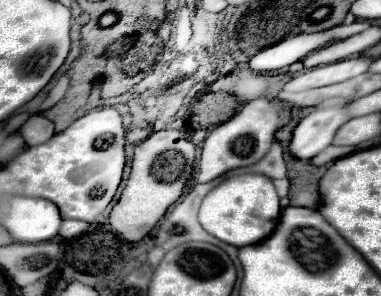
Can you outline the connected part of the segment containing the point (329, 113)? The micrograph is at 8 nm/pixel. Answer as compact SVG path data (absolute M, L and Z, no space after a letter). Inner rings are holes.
M326 108L316 110L310 116L306 116L294 130L294 136L288 144L288 150L292 156L310 160L318 152L322 152L326 146L332 144L332 138L336 130L348 120L346 108Z

